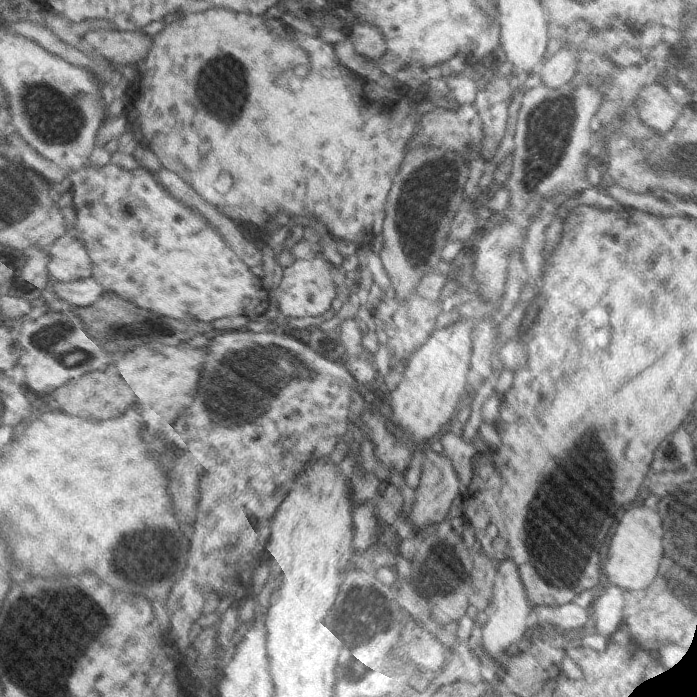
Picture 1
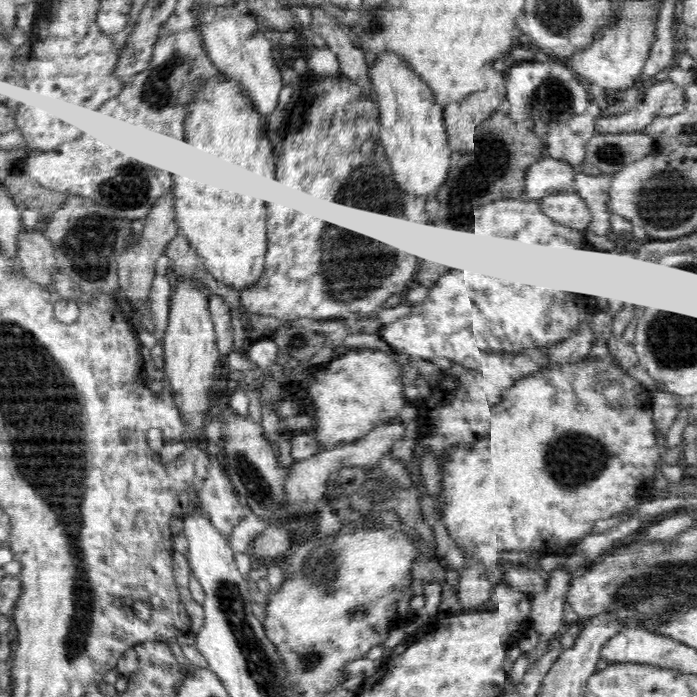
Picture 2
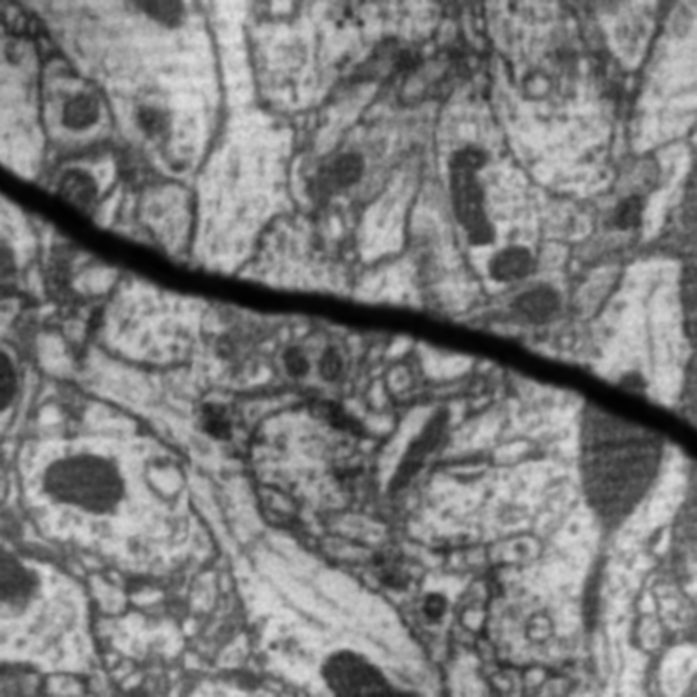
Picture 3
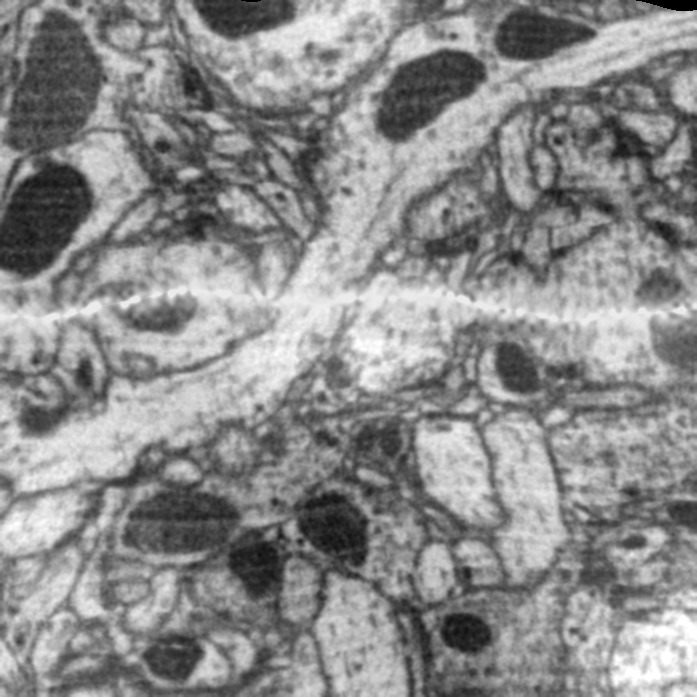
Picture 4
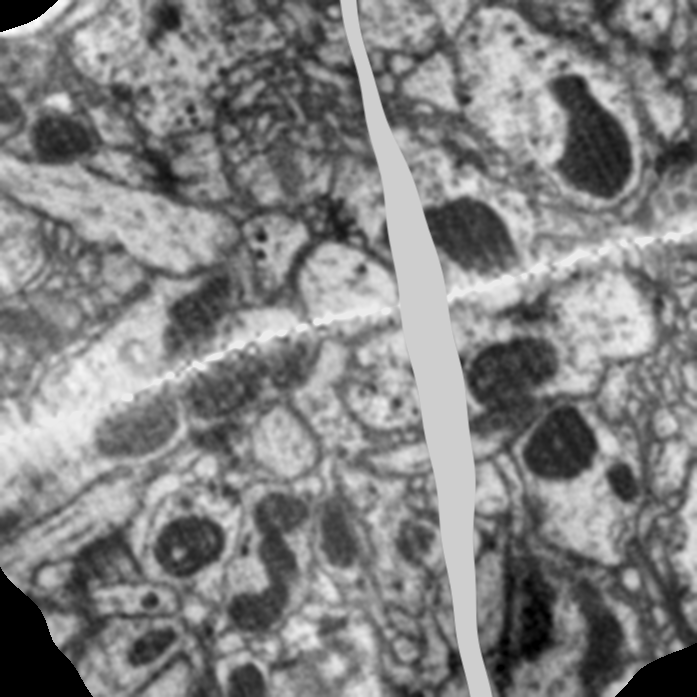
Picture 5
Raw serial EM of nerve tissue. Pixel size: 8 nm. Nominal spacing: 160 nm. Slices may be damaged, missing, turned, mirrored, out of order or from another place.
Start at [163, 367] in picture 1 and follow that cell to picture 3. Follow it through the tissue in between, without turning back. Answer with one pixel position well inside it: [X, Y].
[251, 186]

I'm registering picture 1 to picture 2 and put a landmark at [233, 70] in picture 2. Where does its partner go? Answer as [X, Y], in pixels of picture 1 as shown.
[275, 644]

